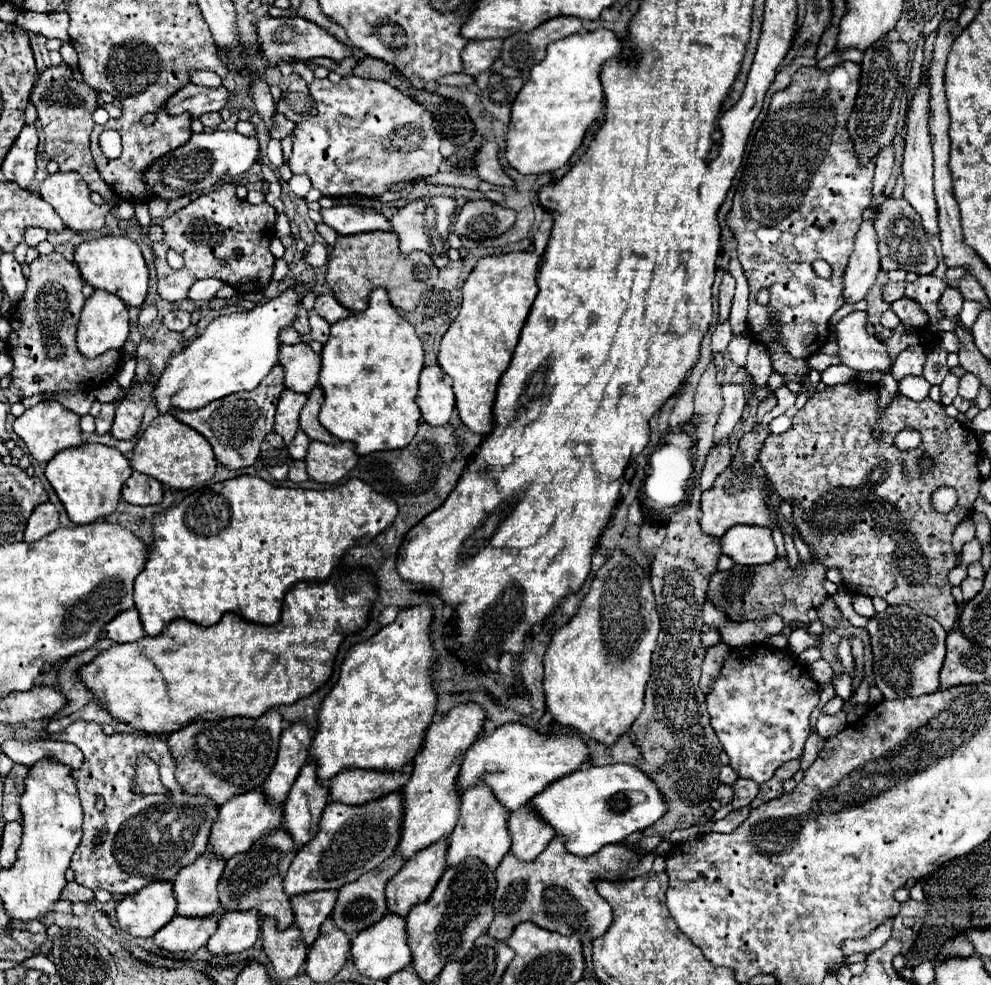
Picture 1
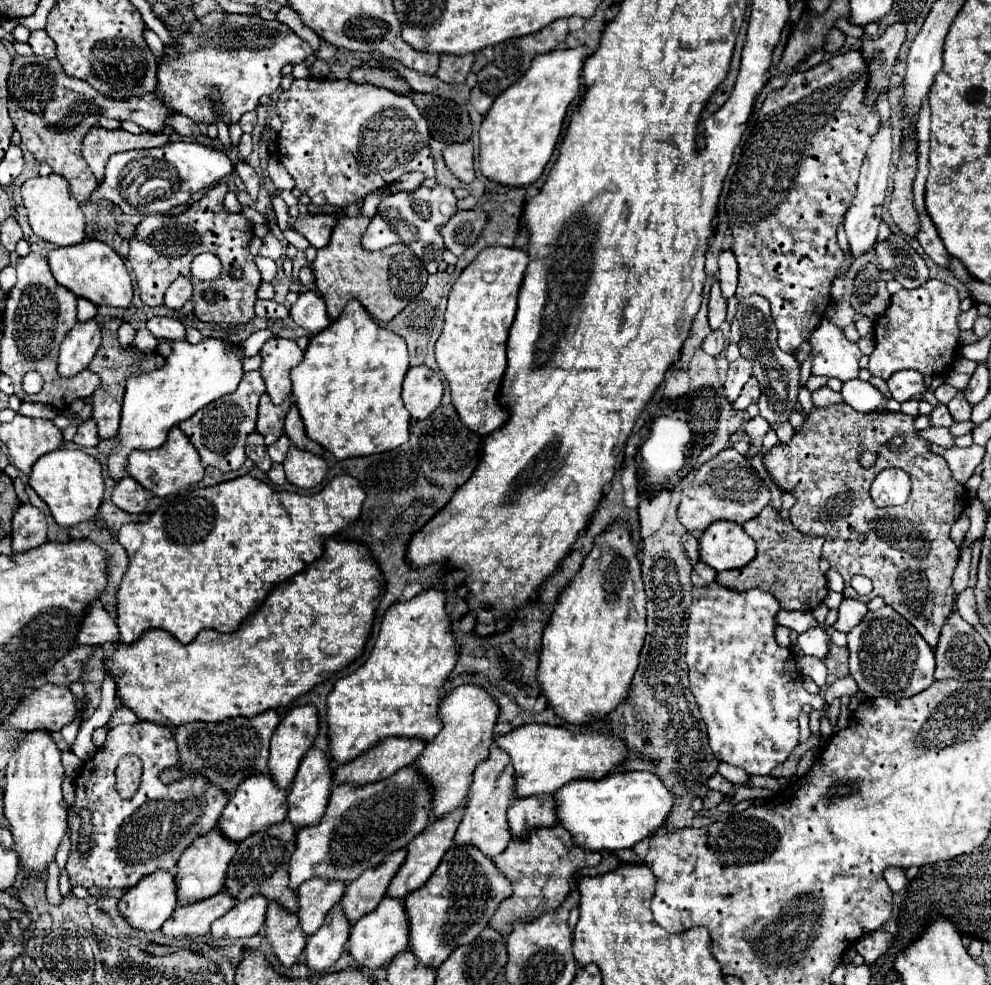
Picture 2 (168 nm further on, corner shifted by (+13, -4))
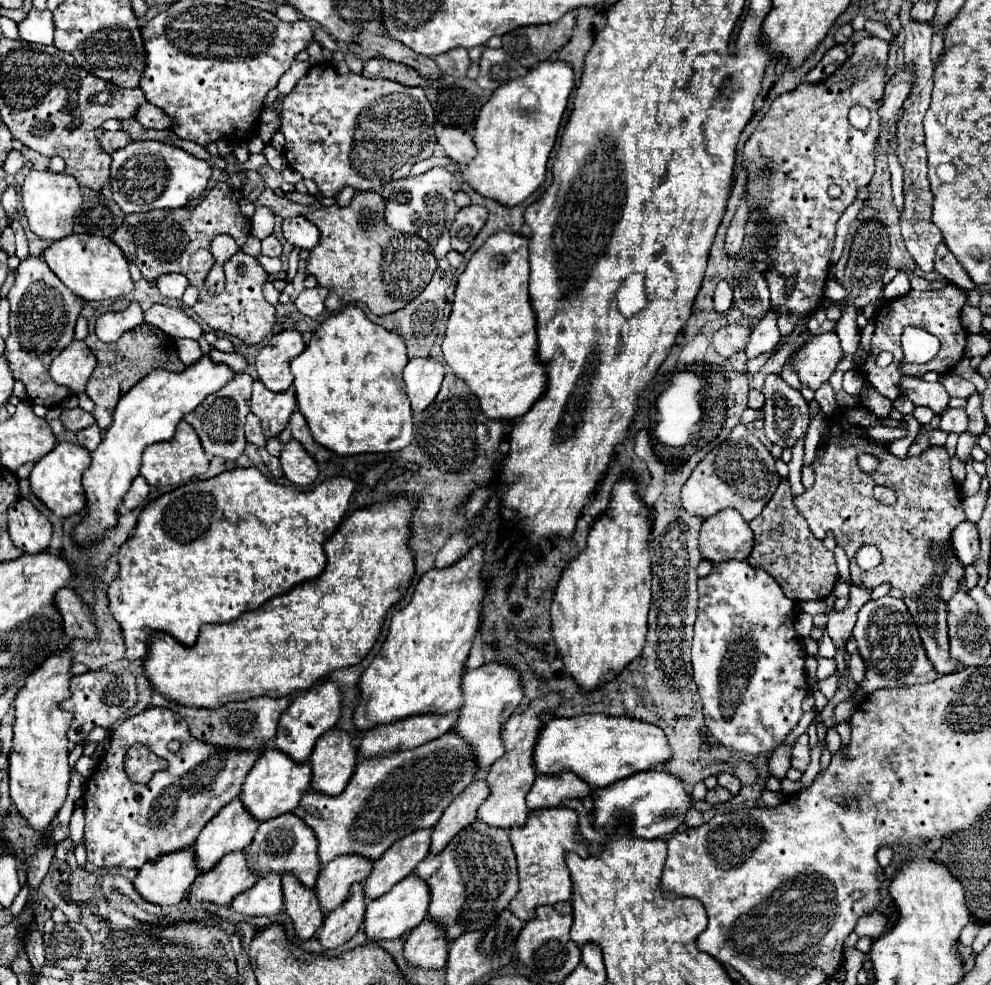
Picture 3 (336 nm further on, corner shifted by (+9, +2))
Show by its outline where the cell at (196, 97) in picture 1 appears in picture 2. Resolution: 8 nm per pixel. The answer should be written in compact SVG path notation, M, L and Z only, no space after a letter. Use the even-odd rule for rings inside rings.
M32 54L12 58L12 70L8 80L8 114L14 122L14 128L22 136L22 144L36 156L36 160L50 164L56 174L64 176L70 182L74 198L84 204L98 188L98 180L84 162L80 142L82 136L86 136L86 132L100 122L100 116L116 118L120 122L132 120L148 130L160 130L164 128L164 120L172 112L154 94L132 96L128 100L114 100L110 96L102 96L84 80L66 76L58 58L44 58ZM36 104L40 104L38 114Z

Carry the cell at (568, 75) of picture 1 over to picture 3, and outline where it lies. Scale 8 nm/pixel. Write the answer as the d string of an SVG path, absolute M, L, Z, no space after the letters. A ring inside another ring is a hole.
M544 60L536 68L530 68L526 76L506 82L506 86L500 86L490 96L474 126L478 154L470 164L460 166L464 178L478 194L504 206L516 206L544 182L548 156L554 148L572 88L574 68L570 62Z

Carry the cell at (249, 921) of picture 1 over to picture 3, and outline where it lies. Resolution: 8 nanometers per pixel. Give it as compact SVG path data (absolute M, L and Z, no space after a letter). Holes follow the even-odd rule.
M280 874L262 876L250 890L234 898L232 908L244 916L276 916L282 912Z

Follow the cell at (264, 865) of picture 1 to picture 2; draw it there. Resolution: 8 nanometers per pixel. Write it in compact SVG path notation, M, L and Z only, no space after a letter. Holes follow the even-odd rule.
M284 820L276 826L268 826L266 830L260 830L246 840L240 842L238 852L234 860L228 866L226 874L226 886L230 894L236 900L246 900L254 894L262 894L268 900L276 900L286 908L288 912L298 910L298 896L296 890L290 888L290 876L288 876L288 864L290 864L290 854L294 850L294 840L296 840L296 828Z

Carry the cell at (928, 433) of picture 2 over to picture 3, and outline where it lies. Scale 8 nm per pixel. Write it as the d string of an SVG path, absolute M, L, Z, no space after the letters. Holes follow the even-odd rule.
M955 455L950 459L950 470L954 480L962 484L966 478L966 470L964 464Z

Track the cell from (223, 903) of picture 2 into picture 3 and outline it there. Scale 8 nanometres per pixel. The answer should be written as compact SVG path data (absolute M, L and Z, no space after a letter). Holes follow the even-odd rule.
M244 852L228 854L218 862L218 868L210 870L210 874L202 874L194 880L188 892L188 902L196 906L198 902L226 906L238 894L246 892L254 886L258 878L250 878L250 870L246 870L246 856Z

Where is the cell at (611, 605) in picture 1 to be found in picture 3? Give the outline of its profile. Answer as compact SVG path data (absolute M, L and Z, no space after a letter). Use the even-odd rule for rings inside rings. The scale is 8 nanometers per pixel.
M630 478L614 484L608 512L588 534L586 550L562 572L552 598L552 636L562 658L562 672L572 676L584 694L614 680L644 648L650 610L648 510Z

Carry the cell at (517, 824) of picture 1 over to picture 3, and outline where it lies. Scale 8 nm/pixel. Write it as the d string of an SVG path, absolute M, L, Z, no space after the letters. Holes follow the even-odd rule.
M562 774L562 778L536 778L532 790L526 794L528 810L558 808L568 798L582 798L590 794L590 786L574 774Z

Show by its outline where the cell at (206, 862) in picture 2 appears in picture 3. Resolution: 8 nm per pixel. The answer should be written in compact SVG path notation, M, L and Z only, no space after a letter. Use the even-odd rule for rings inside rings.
M238 798L230 802L230 806L226 806L218 818L214 818L214 822L208 822L202 828L202 834L194 844L198 872L210 872L230 852L244 852L252 842L256 828L258 822L254 822L254 818L242 810L242 802L238 802Z

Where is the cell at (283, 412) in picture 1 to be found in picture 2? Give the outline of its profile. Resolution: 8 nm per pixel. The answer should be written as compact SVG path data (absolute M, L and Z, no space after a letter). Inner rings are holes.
M262 394L260 404L258 404L258 420L256 420L256 430L264 436L266 446L270 446L274 440L282 436L284 430L284 418L290 408L290 400L284 400L280 406L272 404L272 400Z

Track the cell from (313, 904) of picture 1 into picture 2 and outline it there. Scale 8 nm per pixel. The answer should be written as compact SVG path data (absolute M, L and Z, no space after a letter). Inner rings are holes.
M310 880L298 888L298 918L308 936L324 924L326 912L338 904L344 890L346 884L334 884L334 880Z

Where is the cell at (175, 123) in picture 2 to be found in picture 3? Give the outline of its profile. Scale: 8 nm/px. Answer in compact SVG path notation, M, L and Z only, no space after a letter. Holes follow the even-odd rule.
M146 102L142 104L142 110L138 110L138 118L136 118L142 126L146 128L156 128L156 130L170 130L174 128L174 120L162 112L158 106Z

